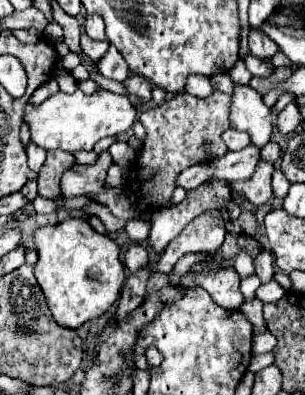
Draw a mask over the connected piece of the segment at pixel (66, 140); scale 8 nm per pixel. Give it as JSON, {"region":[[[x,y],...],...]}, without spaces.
{"region":[[[82,90],[74,94],[56,92],[46,98],[42,104],[26,104],[24,110],[24,124],[30,128],[30,140],[44,148],[44,150],[64,150],[64,152],[78,152],[78,150],[92,150],[94,144],[106,136],[118,136],[132,128],[136,120],[136,110],[126,96],[98,90],[92,96],[86,96]]]}

